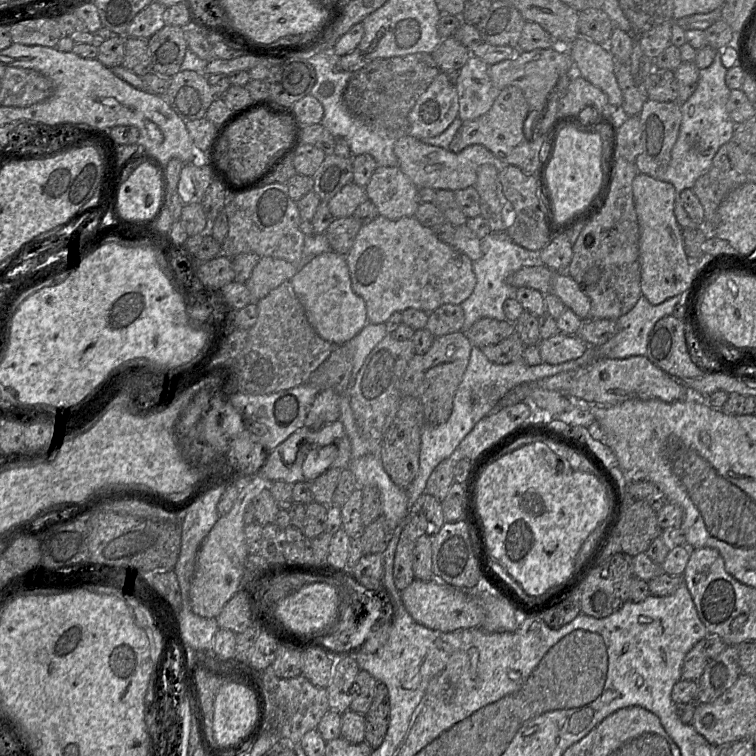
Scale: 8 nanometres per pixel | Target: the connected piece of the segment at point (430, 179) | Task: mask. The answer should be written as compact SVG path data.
M409 134L399 137L394 143L394 153L398 158L399 169L417 188L451 190L453 192L474 186L477 170L484 164L498 165L495 156L484 146L474 144L458 153L427 144Z

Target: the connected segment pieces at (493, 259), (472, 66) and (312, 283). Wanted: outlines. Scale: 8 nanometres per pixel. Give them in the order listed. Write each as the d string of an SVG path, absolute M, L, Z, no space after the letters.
M491 232L480 239L480 245L483 256L472 263L476 285L471 295L460 304L464 312L461 331L464 334L476 321L482 318L506 320L503 309L504 302L514 296L515 291L518 289L507 284L506 278L529 264L533 260L533 255L535 255L513 242L507 232Z
M471 55L459 70L455 86L459 102L458 117L463 122L487 113L501 91L492 83L488 69L489 65Z
M332 250L324 252L304 266L290 280L314 331L332 345L343 345L354 338L368 323L366 305L352 289L346 255Z

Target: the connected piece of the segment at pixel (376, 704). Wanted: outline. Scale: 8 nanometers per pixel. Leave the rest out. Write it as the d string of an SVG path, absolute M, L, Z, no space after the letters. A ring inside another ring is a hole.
M378 682L373 702L365 714L365 742L373 749L380 747L389 725L389 690L385 683Z

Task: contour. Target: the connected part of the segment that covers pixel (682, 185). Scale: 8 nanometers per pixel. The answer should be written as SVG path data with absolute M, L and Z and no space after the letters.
M717 51L712 64L700 69L698 85L693 94L680 105L682 122L679 135L673 146L669 165L659 179L671 183L677 194L684 189L692 189L697 179L709 171L718 149L732 139L736 124L727 111L731 90L725 82L726 72L721 54Z

